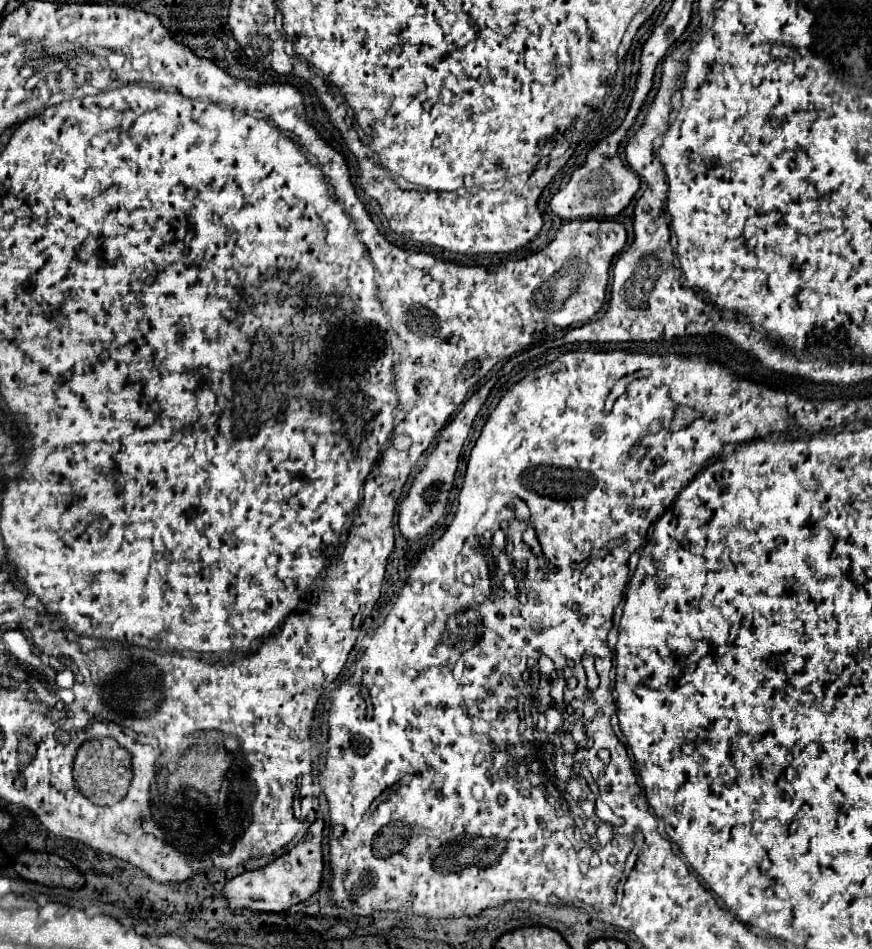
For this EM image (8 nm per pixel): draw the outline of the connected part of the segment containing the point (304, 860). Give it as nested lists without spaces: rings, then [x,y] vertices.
[[[316,819],[304,839],[286,855],[278,857],[276,861],[268,863],[262,869],[256,871],[246,871],[234,879],[230,879],[222,895],[228,901],[228,909],[250,909],[250,911],[260,911],[260,913],[282,913],[288,911],[292,905],[306,901],[314,891],[320,887],[322,879],[322,827],[324,821]]]

